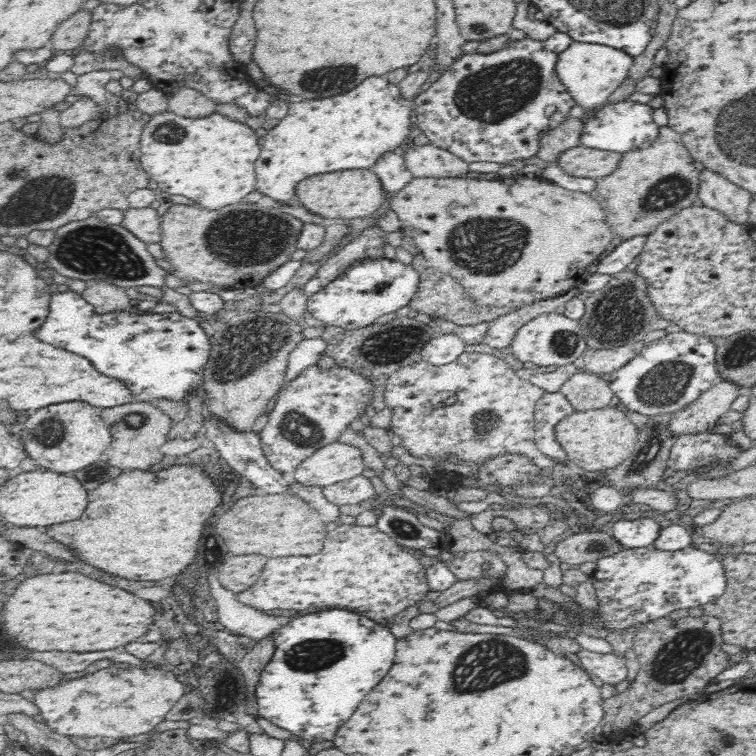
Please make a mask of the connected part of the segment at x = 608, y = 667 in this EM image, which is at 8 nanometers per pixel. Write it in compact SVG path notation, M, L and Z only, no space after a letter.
M583 649L577 654L584 669L598 676L605 684L616 686L627 678L627 667L623 656L615 652L604 654Z

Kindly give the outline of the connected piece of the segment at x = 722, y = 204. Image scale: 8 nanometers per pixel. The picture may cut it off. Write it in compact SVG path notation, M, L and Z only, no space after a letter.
M704 167L699 172L698 198L704 206L726 213L732 221L748 222L748 208L753 194L716 171Z

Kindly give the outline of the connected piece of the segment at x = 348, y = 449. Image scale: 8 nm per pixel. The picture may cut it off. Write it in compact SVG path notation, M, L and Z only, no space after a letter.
M336 440L306 458L290 478L304 486L327 487L360 476L366 466L358 448Z

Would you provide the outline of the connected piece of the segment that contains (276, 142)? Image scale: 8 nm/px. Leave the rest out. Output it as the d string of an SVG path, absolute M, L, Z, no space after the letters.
M386 76L368 78L358 88L348 94L332 96L326 100L304 100L290 104L290 112L262 140L262 154L256 162L256 190L268 194L276 202L300 204L296 202L296 188L306 178L322 172L370 168L376 158L388 150L394 150L410 132L410 114L414 108L414 99L406 100L399 93L399 88L386 82Z

